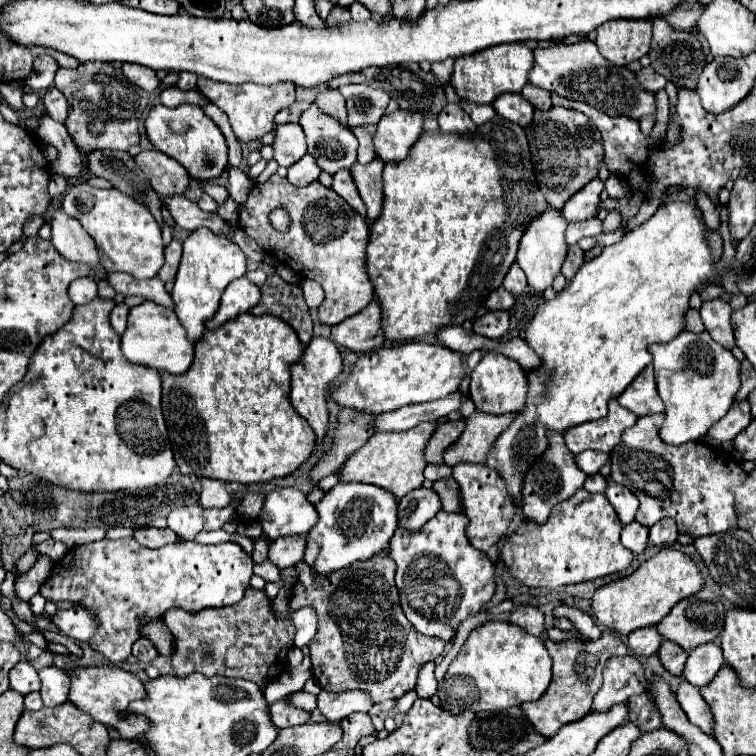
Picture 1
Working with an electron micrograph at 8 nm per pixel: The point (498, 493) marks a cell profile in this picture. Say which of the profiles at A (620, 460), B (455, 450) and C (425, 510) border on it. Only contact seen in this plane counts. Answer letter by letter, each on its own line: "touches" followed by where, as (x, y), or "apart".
A: apart
B: touches (467, 462)
C: apart

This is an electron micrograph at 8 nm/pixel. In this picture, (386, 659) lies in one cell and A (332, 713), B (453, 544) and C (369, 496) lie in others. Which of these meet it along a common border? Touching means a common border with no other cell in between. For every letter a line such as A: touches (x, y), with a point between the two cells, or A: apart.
A: touches (351, 690)
B: touches (404, 612)
C: touches (346, 566)

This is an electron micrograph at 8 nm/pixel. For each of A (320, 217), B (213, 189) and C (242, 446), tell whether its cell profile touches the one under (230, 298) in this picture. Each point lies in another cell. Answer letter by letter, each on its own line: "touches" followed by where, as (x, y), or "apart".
A: apart
B: apart
C: touches (226, 321)

